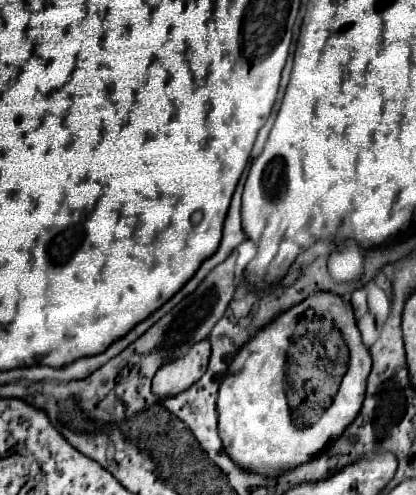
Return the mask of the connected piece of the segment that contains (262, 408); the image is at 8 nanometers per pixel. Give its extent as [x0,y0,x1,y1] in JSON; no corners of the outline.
[218,292,372,478]

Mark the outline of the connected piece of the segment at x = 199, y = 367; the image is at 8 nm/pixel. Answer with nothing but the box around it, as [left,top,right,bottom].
[152,340,210,398]

